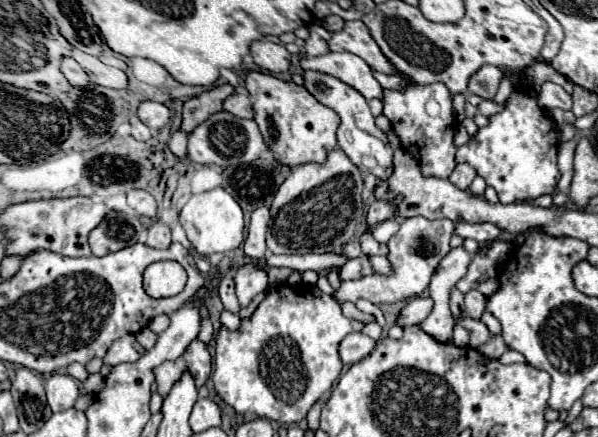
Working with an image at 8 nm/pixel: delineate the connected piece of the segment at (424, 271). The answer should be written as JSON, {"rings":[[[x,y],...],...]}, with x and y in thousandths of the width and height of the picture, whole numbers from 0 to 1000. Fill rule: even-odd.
{"rings":[[[691,494],[674,503],[671,526],[654,540],[654,549],[647,554],[651,568],[651,600],[657,613],[657,627],[620,627],[610,632],[607,641],[587,641],[587,645],[574,645],[570,659],[560,668],[560,682],[567,691],[587,686],[594,691],[597,682],[617,682],[624,696],[657,696],[667,691],[674,682],[691,682],[701,677],[704,668],[711,668],[717,659],[717,641],[727,627],[727,613],[734,604],[734,595],[741,595],[741,586],[747,586],[751,568],[751,545],[758,540],[761,526],[761,508],[758,503],[717,503],[707,494]]]}

